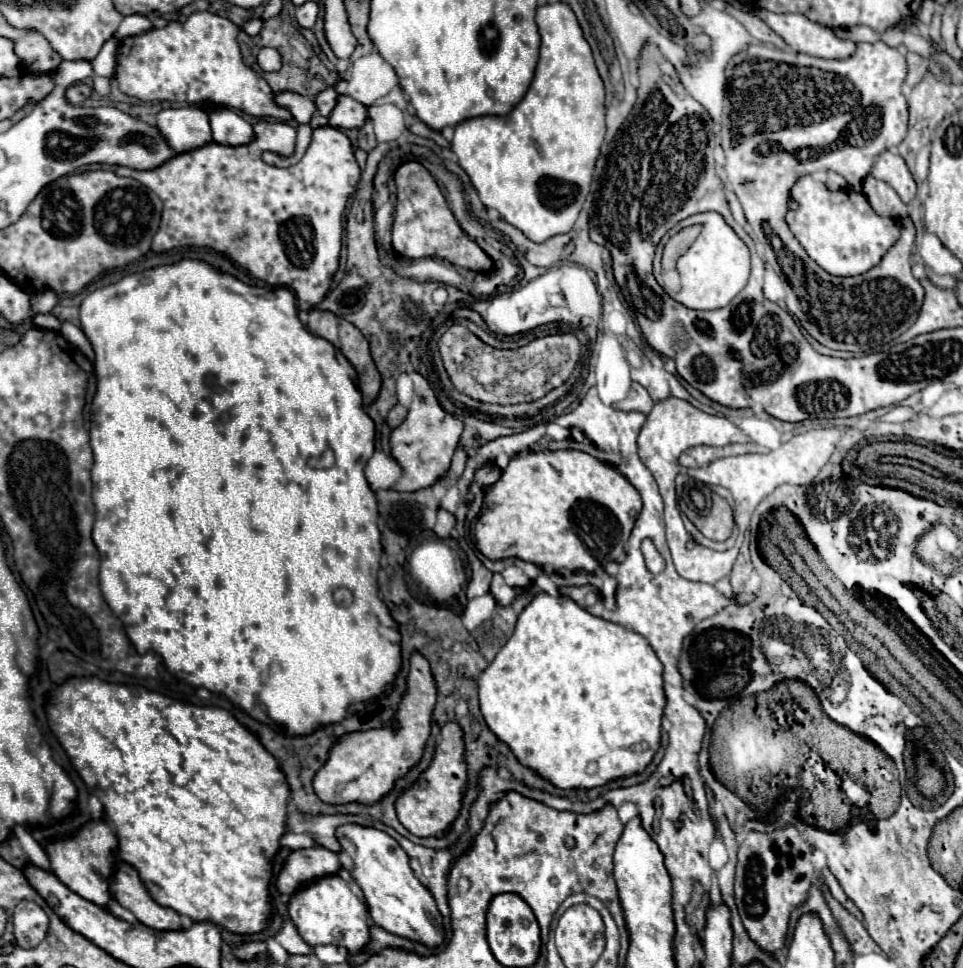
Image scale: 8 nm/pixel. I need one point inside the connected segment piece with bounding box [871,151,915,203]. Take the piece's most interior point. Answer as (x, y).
(891, 168)

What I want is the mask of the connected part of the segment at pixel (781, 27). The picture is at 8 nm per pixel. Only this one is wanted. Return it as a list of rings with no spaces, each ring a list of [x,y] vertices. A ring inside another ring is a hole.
[[[763,9],[763,21],[799,53],[823,59],[845,59],[853,53],[855,43],[839,39],[833,29],[809,21],[805,15],[779,15]]]

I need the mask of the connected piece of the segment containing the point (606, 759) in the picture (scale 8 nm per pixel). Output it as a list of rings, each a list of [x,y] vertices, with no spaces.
[[[541,593],[523,609],[523,613],[517,619],[517,627],[515,627],[511,639],[497,653],[493,663],[481,673],[479,703],[481,703],[481,713],[485,717],[485,723],[491,729],[491,733],[513,751],[513,755],[517,757],[517,761],[523,767],[533,769],[539,777],[547,779],[551,785],[555,785],[559,789],[593,789],[593,787],[607,785],[613,779],[625,779],[625,777],[643,773],[647,769],[647,765],[653,761],[655,753],[659,751],[661,717],[663,717],[663,709],[665,709],[663,665],[643,635],[639,635],[635,631],[627,631],[625,627],[621,627],[617,623],[597,619],[595,615],[587,613],[575,601],[571,601],[563,595],[551,597],[547,593]]]

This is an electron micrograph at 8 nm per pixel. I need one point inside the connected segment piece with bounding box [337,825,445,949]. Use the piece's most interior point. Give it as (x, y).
(396, 900)

